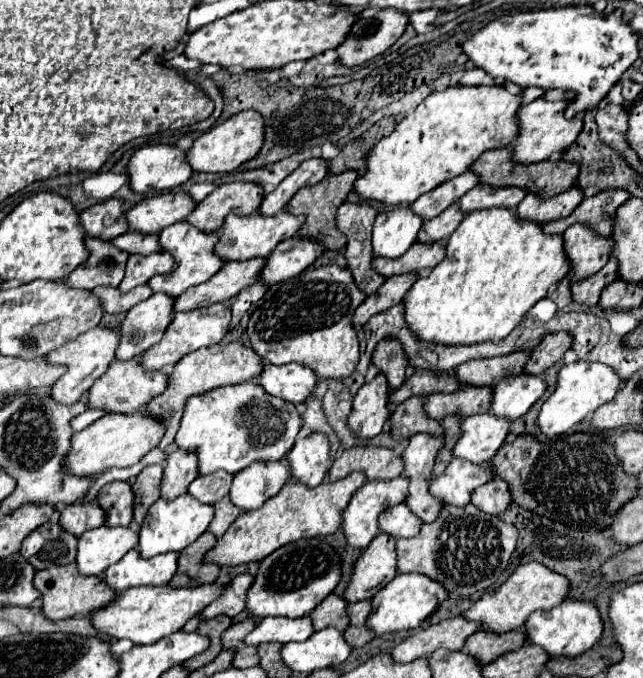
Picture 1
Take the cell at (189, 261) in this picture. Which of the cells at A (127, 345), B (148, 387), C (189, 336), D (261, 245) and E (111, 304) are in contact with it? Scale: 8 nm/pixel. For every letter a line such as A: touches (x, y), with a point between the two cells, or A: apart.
A: touches (165, 294)
B: apart
C: apart
D: touches (214, 252)
E: touches (149, 289)

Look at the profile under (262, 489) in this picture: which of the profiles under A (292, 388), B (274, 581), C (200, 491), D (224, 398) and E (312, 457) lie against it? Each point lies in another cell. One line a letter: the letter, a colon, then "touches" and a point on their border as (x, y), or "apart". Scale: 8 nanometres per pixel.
A: apart
B: apart
C: touches (230, 485)
D: touches (258, 463)
E: touches (288, 470)

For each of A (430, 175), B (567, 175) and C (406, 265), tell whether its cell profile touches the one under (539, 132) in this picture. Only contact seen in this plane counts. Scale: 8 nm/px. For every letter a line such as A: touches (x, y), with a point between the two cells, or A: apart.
A: touches (516, 125)
B: touches (523, 163)
C: apart

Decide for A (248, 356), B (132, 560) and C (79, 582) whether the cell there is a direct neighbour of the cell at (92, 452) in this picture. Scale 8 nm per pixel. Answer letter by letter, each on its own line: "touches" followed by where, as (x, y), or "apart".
A: touches (159, 419)
B: apart
C: apart

